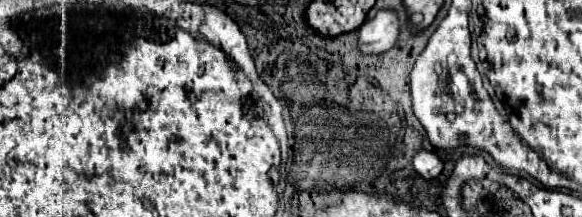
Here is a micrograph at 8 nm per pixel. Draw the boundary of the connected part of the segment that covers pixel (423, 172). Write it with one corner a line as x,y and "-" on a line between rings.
422,150
422,152
418,152
418,154
414,156
412,166
414,166
414,170
416,170
422,178
426,178
426,180
438,178
440,172
444,170
444,162
440,160
440,156
434,154
434,152
426,152
426,150

